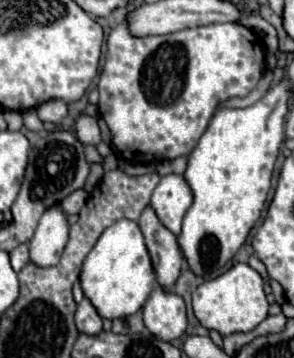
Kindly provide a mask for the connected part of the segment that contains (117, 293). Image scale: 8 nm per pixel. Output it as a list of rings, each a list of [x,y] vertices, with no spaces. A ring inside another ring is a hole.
[[[126,218],[114,222],[102,232],[96,246],[84,258],[80,270],[80,284],[84,296],[92,300],[96,312],[100,312],[100,316],[108,320],[136,314],[144,306],[146,298],[152,294],[154,282],[156,278],[144,246],[144,236],[138,224]]]

